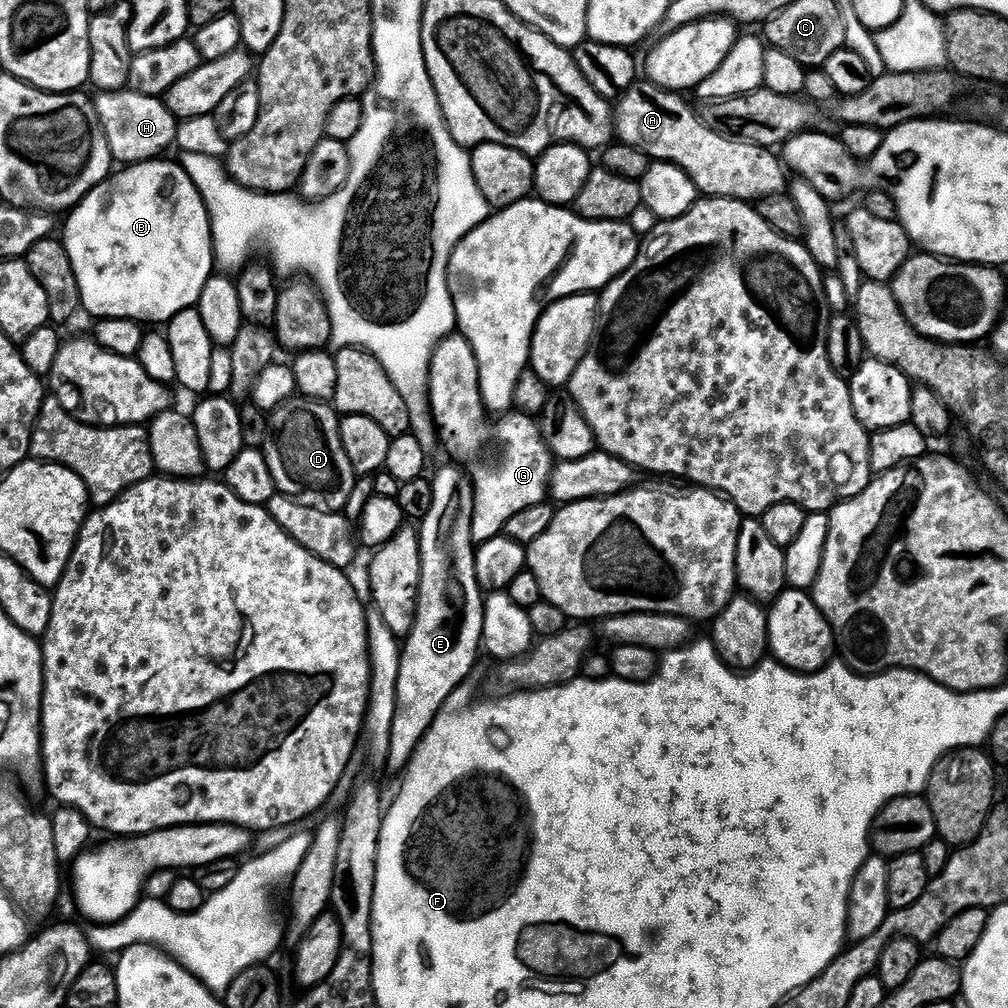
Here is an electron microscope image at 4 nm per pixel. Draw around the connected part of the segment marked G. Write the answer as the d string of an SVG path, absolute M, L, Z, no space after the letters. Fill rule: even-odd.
M508 414L501 420L504 421L496 428L496 448L500 453L492 469L480 480L484 493L477 498L474 507L476 538L480 542L501 535L520 512L544 502L550 492L554 457L544 440L541 425L527 414Z

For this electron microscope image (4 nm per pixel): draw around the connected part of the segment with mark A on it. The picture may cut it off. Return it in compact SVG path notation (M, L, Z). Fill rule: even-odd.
M647 78L633 84L619 97L620 105L617 103L614 108L614 132L619 143L640 148L647 152L653 161L678 164L687 169L709 197L729 196L731 200L760 202L787 189L784 187L788 184L788 172L784 169L783 162L772 153L775 151L771 147L756 144L743 136L729 134L719 127L711 128L684 96L687 95L683 91L664 88Z

